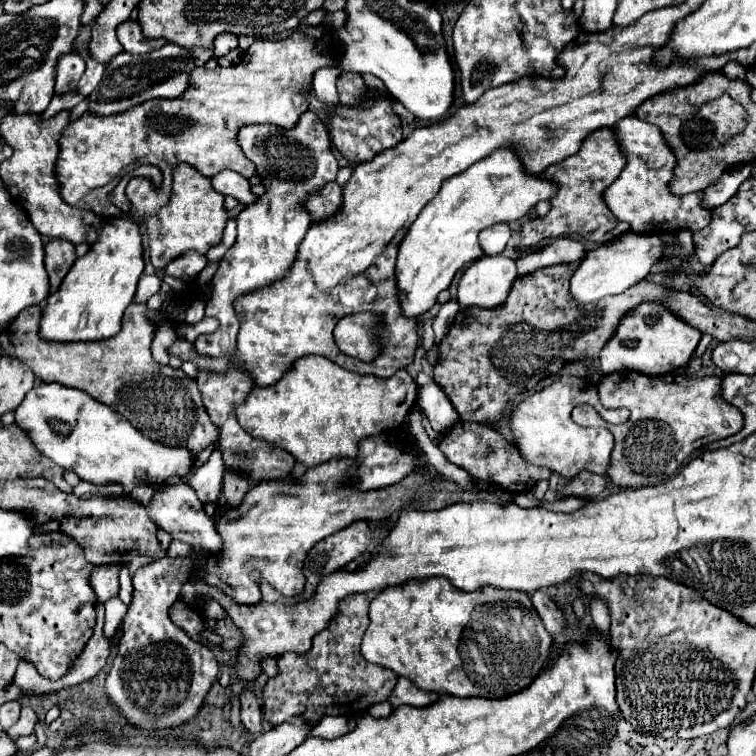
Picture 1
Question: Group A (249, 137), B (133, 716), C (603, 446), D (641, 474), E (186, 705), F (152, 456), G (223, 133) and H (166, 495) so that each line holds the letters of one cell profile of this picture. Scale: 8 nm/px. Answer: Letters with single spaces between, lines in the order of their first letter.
A
B E
C
D
F
G
H

